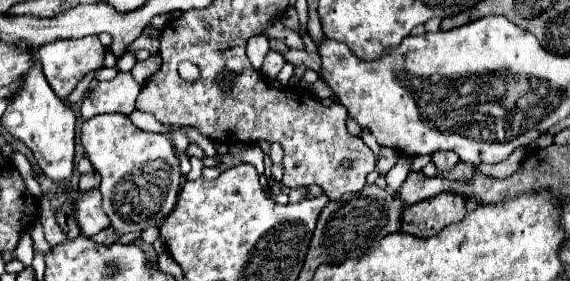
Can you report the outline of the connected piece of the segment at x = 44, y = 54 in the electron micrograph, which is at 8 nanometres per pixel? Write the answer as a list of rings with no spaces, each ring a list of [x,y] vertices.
[[[84,36],[78,40],[56,40],[50,44],[44,44],[38,50],[38,60],[42,64],[44,76],[54,93],[61,99],[67,98],[76,88],[78,82],[90,71],[102,68],[106,48],[98,40],[98,36]]]

